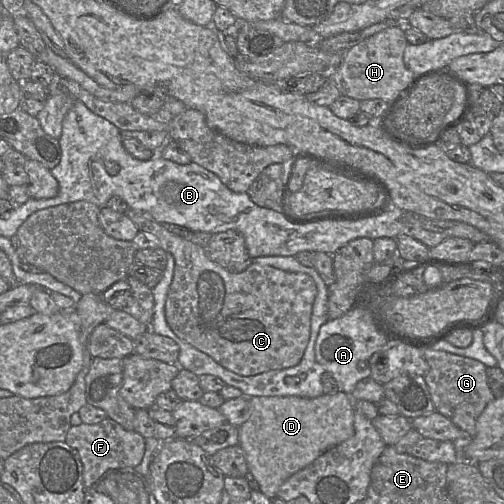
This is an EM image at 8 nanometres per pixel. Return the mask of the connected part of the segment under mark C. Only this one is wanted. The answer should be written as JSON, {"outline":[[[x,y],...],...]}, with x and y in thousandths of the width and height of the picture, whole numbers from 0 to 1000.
{"outline":[[[256,411],[248,419],[248,427],[270,444],[276,458],[306,466],[315,478],[315,490],[325,498],[339,502],[347,514],[343,556],[335,569],[327,599],[327,629],[339,655],[361,677],[405,698],[450,734],[456,734],[458,738],[478,746],[502,746],[536,734],[577,730],[595,720],[613,681],[619,613],[631,581],[629,565],[617,548],[597,540],[569,540],[540,528],[514,526],[504,522],[494,526],[486,536],[478,540],[460,542],[435,528],[431,522],[423,520],[413,510],[407,494],[401,488],[377,478],[375,474],[351,468],[333,458],[319,442],[312,440],[296,421]]]}

